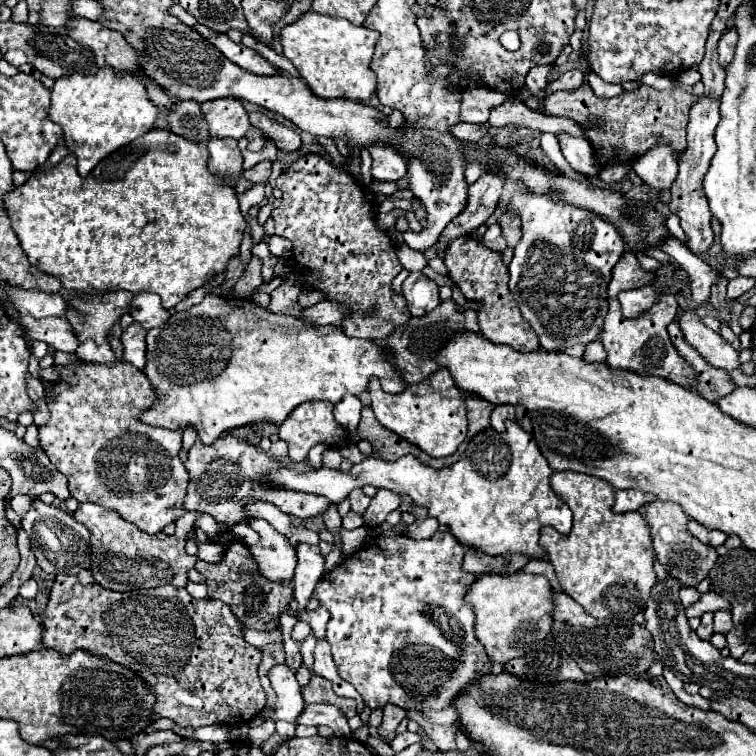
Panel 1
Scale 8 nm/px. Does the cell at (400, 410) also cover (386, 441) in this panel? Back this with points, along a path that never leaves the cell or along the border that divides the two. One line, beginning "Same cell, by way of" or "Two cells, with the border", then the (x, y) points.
Two cells, with the border (371, 406), (376, 415), (376, 420), (384, 428), (388, 428), (394, 434), (405, 438), (408, 442), (415, 444), (425, 452)

